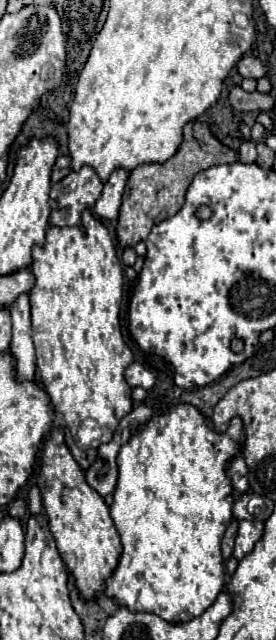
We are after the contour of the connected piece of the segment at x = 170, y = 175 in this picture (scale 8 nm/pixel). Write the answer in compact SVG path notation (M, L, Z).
M193 119L185 125L183 129L183 143L179 145L177 153L167 159L165 163L143 163L135 167L129 173L125 193L123 193L123 203L119 209L119 219L117 219L117 239L119 245L125 247L135 247L139 241L145 241L151 227L173 217L185 201L187 187L191 185L193 177L219 163L235 163L239 155L223 145L219 139L213 137L209 125L205 121Z

